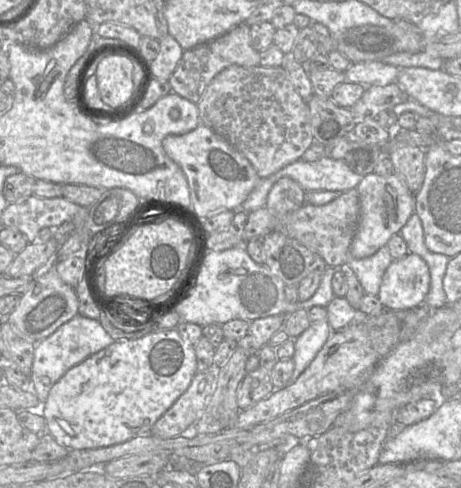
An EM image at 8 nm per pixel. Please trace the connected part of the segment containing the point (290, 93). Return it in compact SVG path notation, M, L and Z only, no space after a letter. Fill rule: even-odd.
M230 65L213 78L197 103L197 107L200 123L223 136L242 153L253 165L260 179L267 178L299 160L314 141L308 104L295 91L283 66Z

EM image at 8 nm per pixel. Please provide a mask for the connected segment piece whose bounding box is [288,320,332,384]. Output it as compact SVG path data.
M321 320L311 323L308 329L294 339L295 351L292 359L295 368L288 384L294 383L305 371L324 346L331 333L332 330L328 320Z

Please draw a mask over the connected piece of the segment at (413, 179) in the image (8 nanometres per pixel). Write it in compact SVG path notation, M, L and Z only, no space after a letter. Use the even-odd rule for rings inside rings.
M402 146L392 150L389 157L398 175L414 195L420 190L425 175L425 150L414 146Z

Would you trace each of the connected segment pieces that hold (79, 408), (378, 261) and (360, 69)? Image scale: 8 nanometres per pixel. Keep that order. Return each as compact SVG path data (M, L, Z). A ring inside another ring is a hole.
M176 328L149 333L139 339L119 339L99 352L89 356L81 363L69 369L51 388L45 402L43 417L47 423L47 430L55 440L69 450L93 449L108 447L126 442L136 436L149 435L155 422L175 403L188 389L197 373L197 360L194 344L184 340Z
M383 246L372 256L363 259L354 258L348 250L346 265L355 273L364 293L377 296L383 275L393 261L388 247Z
M383 61L351 63L345 70L345 80L363 86L388 85L396 82L399 68Z

